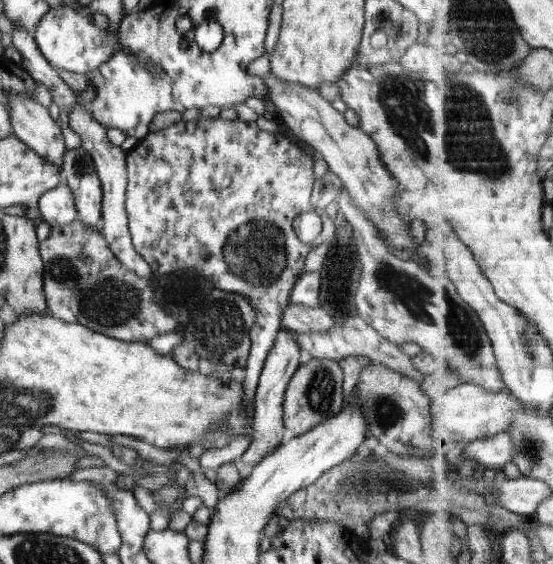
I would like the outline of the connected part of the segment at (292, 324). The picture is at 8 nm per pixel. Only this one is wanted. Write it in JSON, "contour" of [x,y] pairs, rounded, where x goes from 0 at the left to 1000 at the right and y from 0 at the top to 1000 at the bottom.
{"contour":[[[524,537],[512,560],[506,560],[506,578],[519,580],[537,589],[555,589],[555,592],[591,592],[606,578],[602,564],[588,553],[588,548],[557,544]]]}

